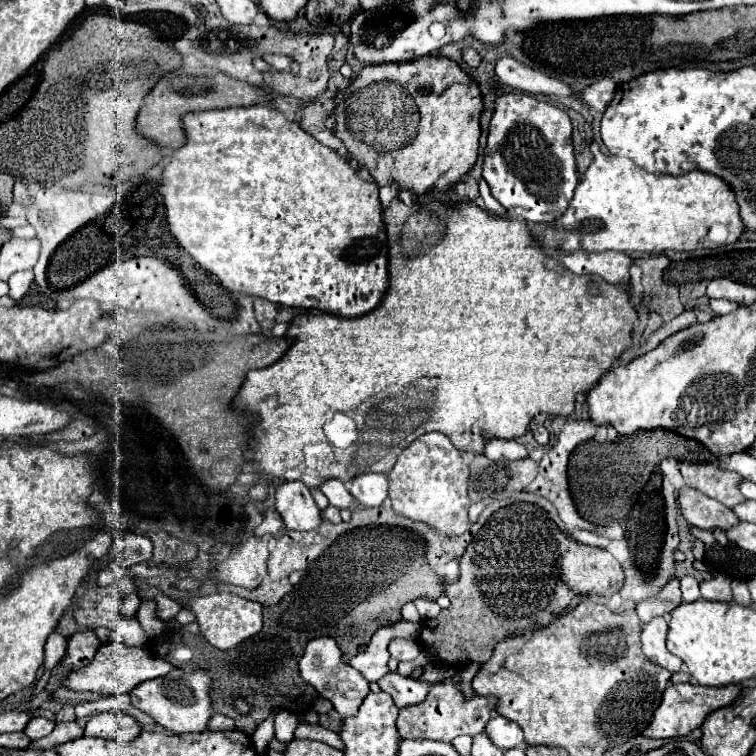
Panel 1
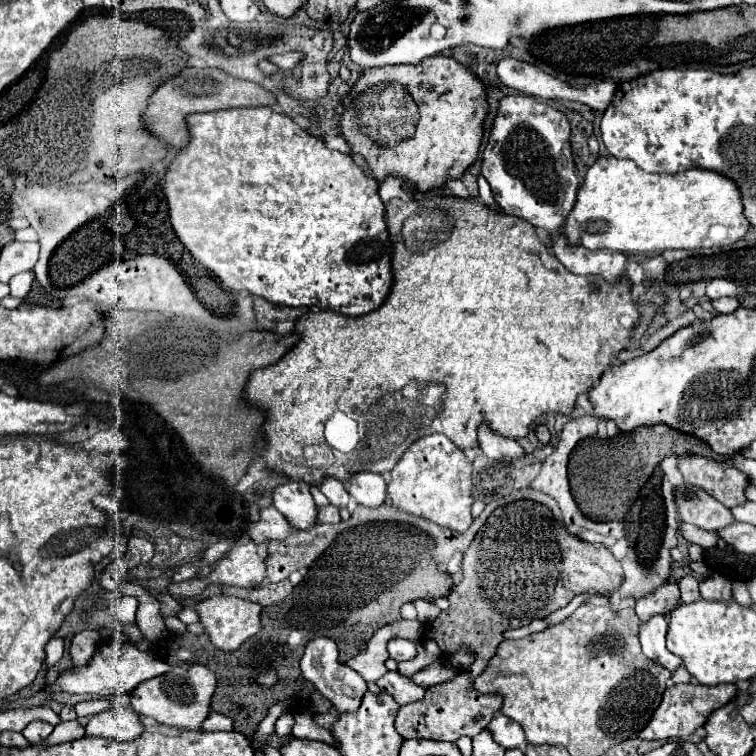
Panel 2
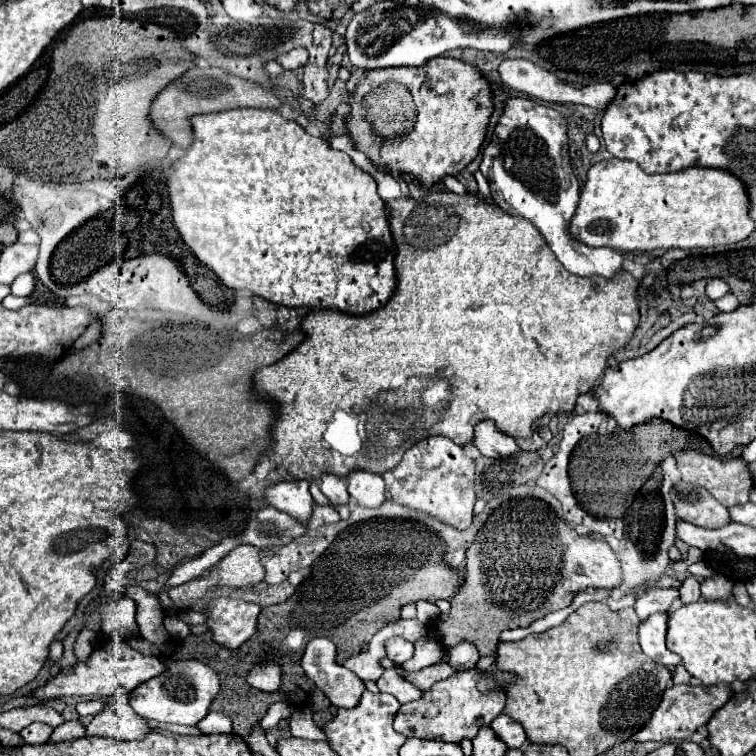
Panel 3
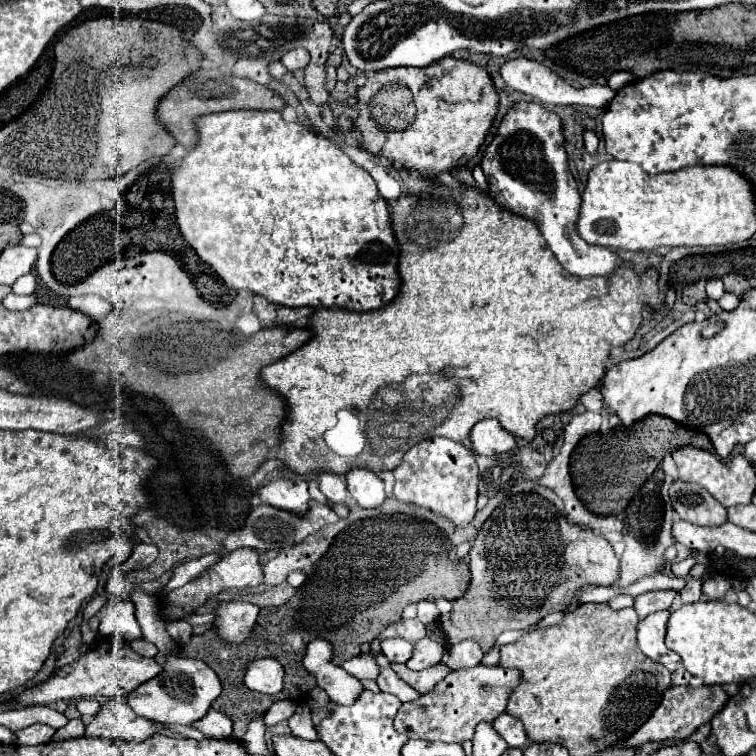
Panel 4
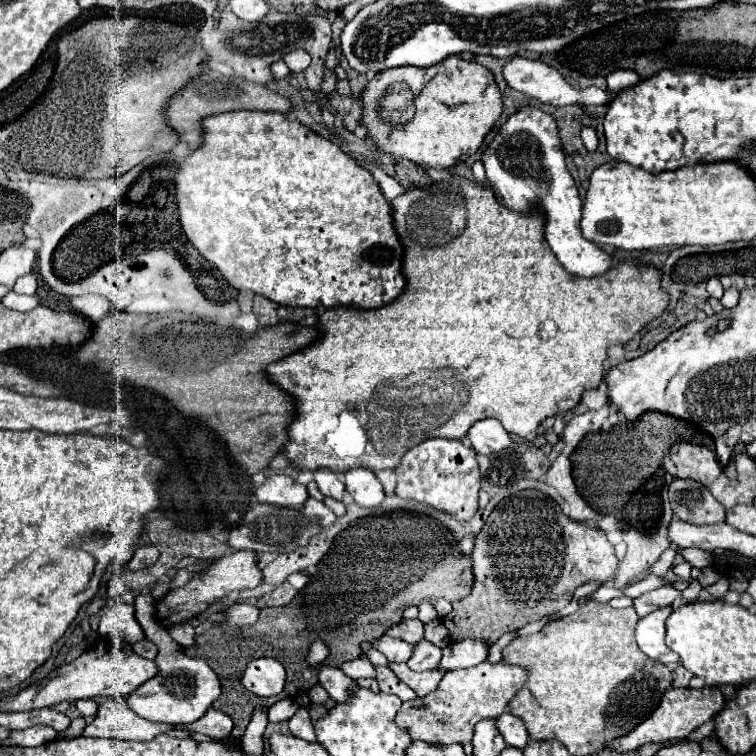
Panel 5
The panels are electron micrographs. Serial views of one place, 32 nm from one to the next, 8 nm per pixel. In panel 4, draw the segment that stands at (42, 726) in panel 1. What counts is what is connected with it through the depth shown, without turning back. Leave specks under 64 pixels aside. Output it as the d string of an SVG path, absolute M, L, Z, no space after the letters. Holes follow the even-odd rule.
M32 724L32 726L16 732L18 744L26 744L26 746L46 744L52 740L52 736L54 736L54 728L48 728L44 724Z

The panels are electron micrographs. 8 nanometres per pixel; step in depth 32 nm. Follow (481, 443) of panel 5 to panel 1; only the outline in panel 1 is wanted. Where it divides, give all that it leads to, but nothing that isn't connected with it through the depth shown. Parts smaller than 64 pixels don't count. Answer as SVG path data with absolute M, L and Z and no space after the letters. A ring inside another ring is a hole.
M488 440L484 448L484 456L490 460L524 460L528 458L528 450L516 440Z

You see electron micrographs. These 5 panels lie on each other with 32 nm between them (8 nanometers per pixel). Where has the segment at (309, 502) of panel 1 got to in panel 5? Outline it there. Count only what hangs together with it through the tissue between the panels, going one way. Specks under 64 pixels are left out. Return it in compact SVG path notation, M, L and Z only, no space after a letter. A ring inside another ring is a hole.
M276 474L276 476L270 476L268 480L264 480L262 486L258 486L256 498L258 498L258 502L300 510L300 508L304 508L306 500L308 500L308 490L304 484L300 484L288 476Z

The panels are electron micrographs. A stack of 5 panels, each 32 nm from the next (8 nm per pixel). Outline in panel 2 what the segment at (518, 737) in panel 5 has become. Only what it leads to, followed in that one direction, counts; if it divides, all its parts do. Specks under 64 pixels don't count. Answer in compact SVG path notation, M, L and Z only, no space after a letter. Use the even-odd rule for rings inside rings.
M496 714L490 720L490 724L488 724L486 730L492 734L492 738L496 740L496 744L504 746L506 750L508 748L518 748L518 746L522 746L526 742L522 726L518 722L514 722L514 720L502 716L502 714Z

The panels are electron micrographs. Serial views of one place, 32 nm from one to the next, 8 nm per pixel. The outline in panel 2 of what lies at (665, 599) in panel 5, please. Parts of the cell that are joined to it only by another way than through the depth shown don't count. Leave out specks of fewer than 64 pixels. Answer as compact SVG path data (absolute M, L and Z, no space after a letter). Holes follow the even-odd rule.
M672 580L668 584L664 584L662 588L658 588L656 592L652 592L650 596L642 598L636 602L636 614L642 622L650 620L656 614L668 614L672 612L680 602L680 590L678 590L678 582Z

